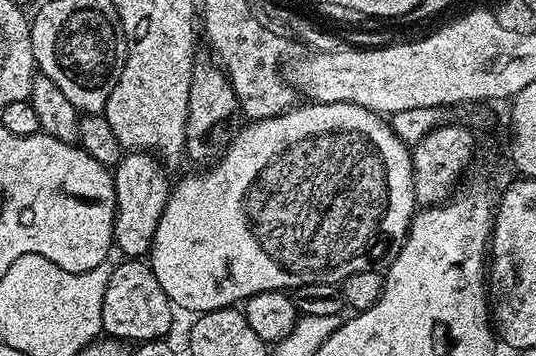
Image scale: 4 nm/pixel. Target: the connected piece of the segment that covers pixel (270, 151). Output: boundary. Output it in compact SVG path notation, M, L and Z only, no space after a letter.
M304 102L293 106L280 116L265 120L252 120L248 125L227 141L222 155L211 166L196 170L193 176L184 176L171 185L168 201L162 210L158 226L154 230L150 263L162 290L177 309L185 308L191 314L213 312L219 308L239 305L249 296L259 292L279 292L291 290L307 284L339 285L350 274L370 272L381 265L391 264L393 258L402 250L408 237L408 229L418 211L418 193L412 177L412 153L409 145L396 137L391 123L381 113L371 112L362 106L346 102L317 104Z

